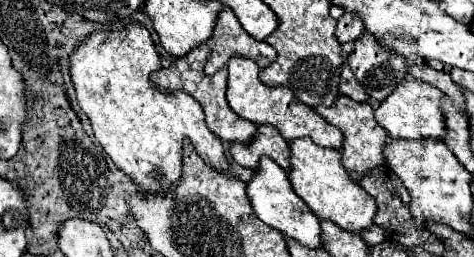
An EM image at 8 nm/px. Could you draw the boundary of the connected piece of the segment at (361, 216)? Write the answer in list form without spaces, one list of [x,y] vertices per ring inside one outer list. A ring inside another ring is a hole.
[[[309,137],[289,141],[291,149],[291,171],[289,171],[289,183],[293,191],[309,205],[309,209],[319,219],[329,219],[337,223],[341,229],[359,233],[359,229],[367,229],[373,225],[373,217],[377,211],[375,201],[361,189],[359,183],[355,183],[345,169],[341,169],[341,151],[337,149],[325,149],[315,145]]]

